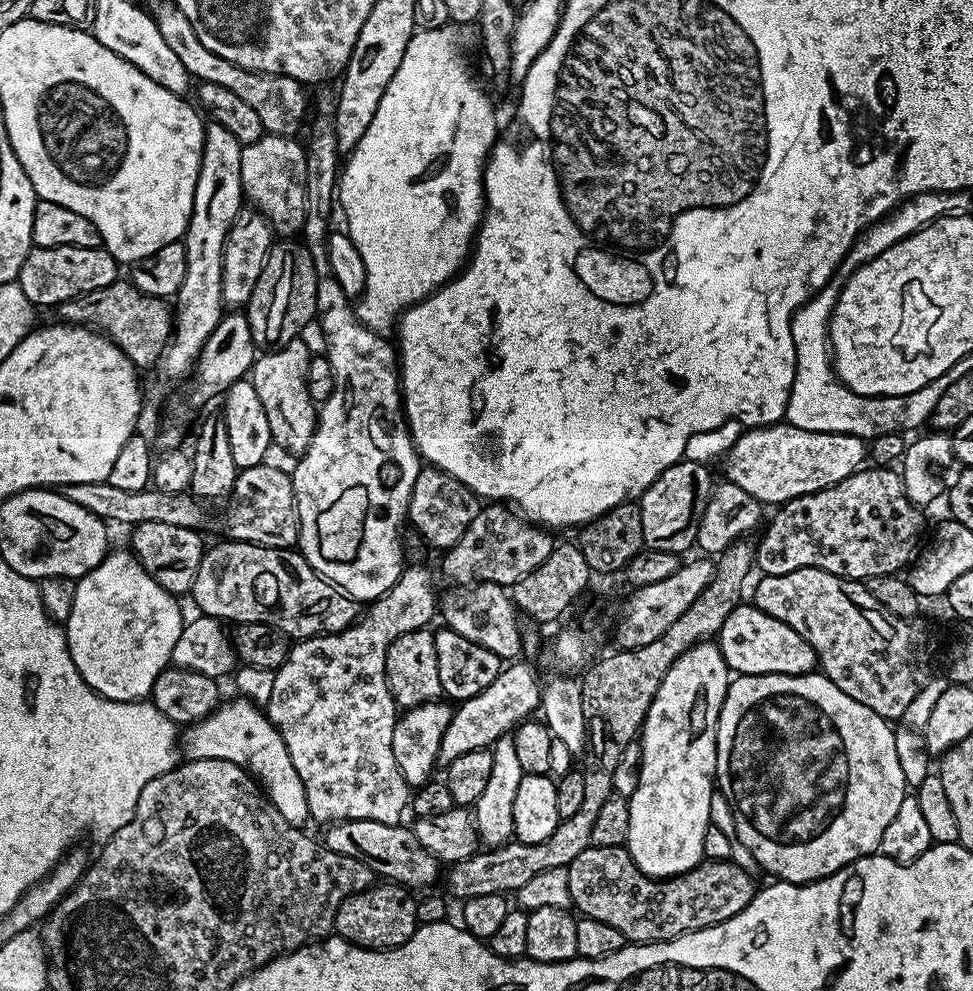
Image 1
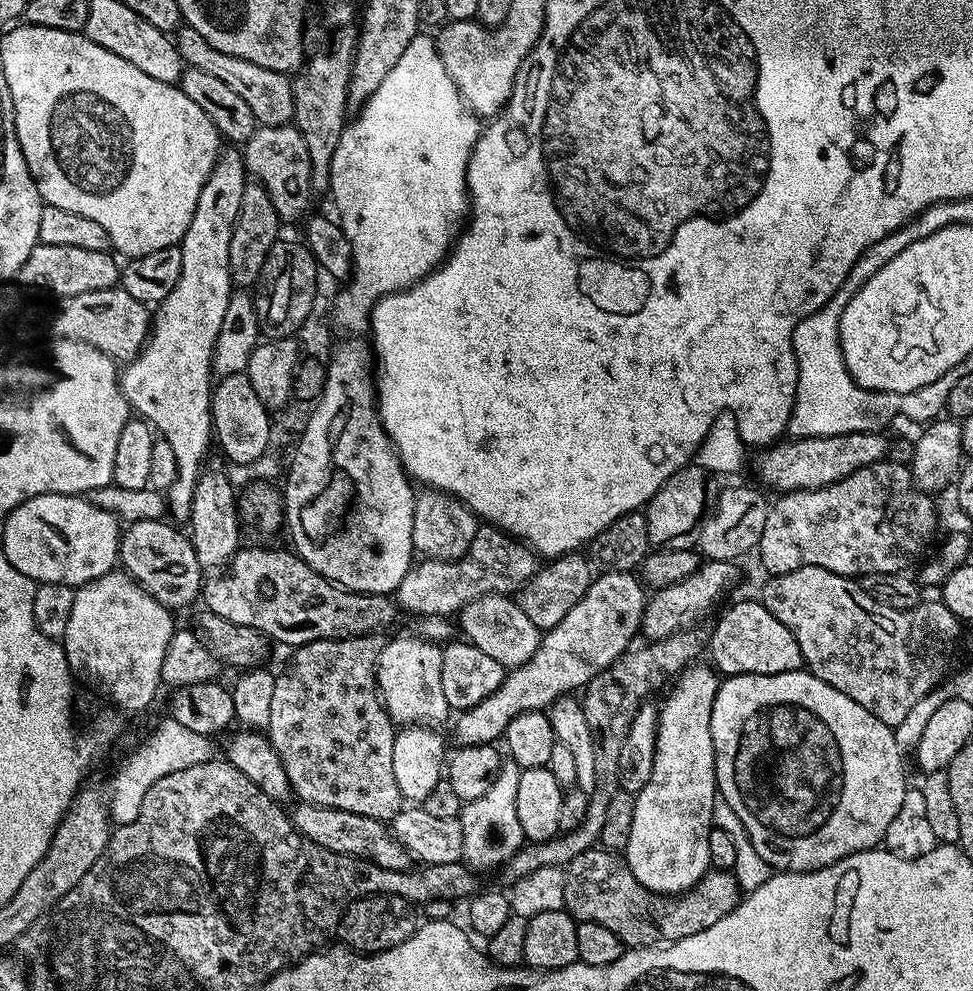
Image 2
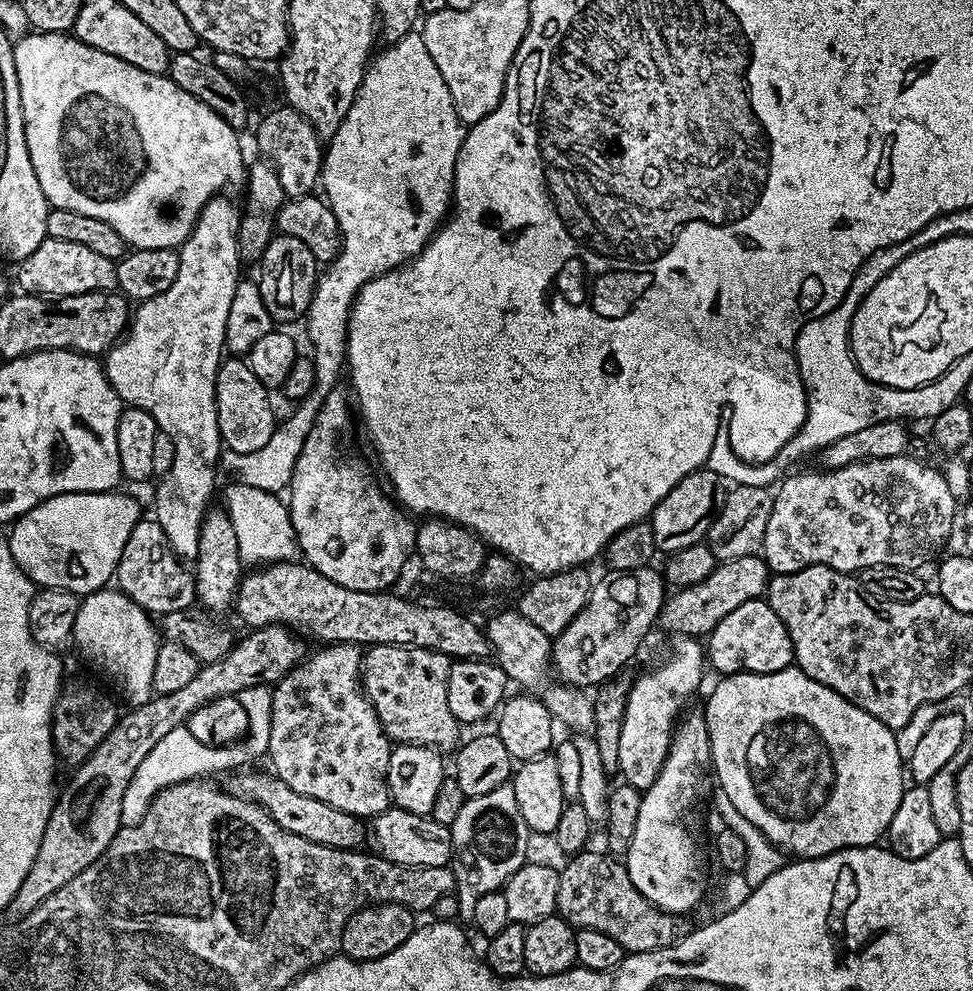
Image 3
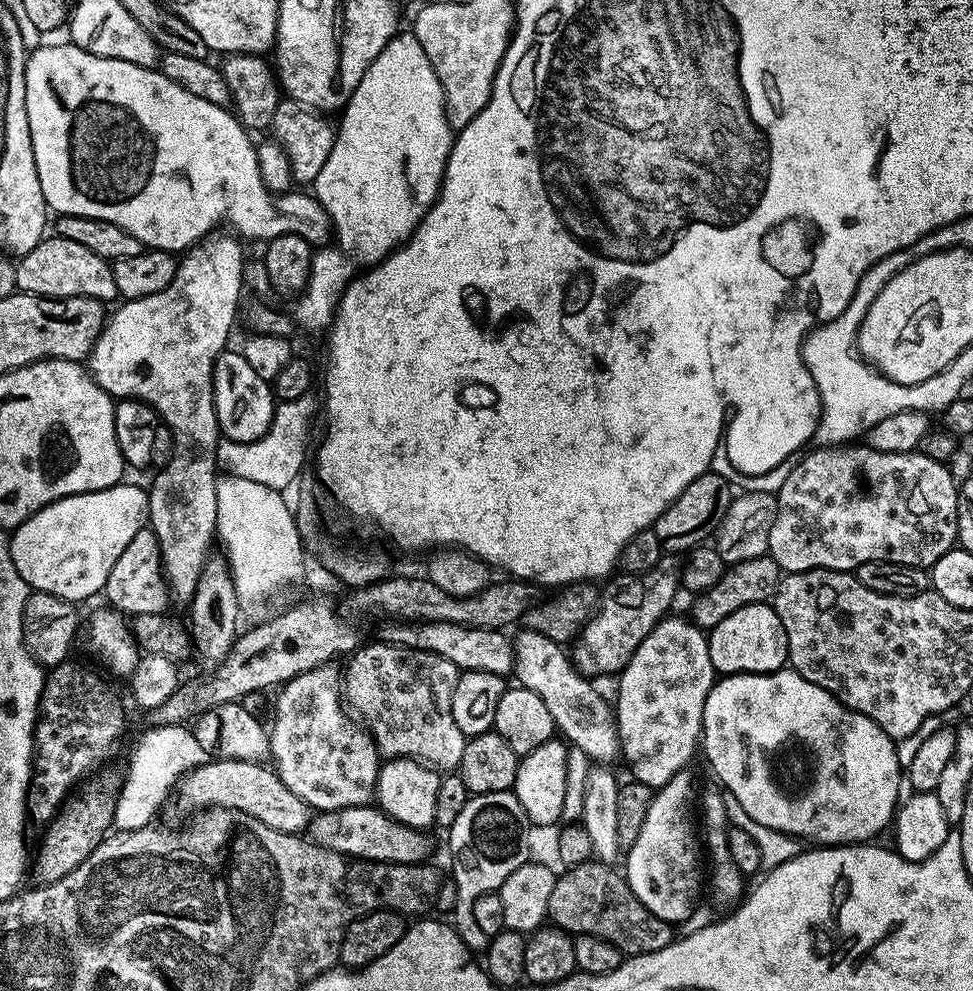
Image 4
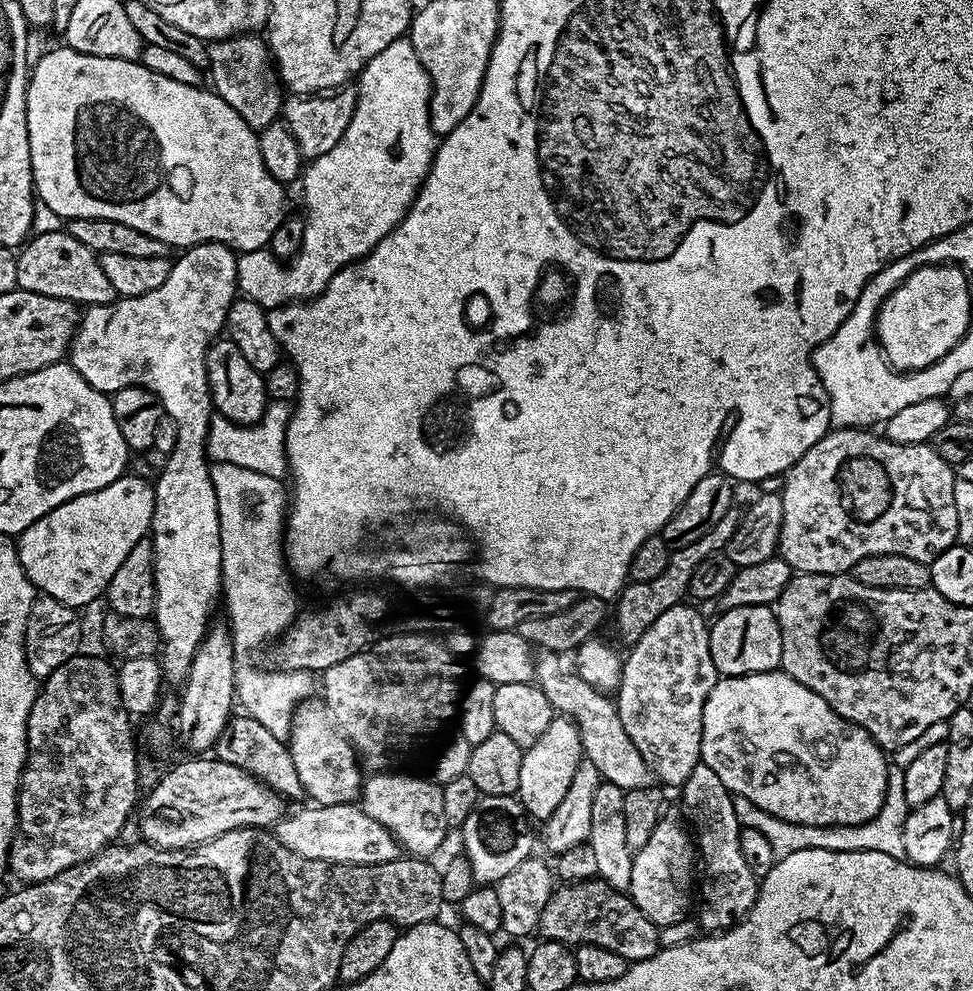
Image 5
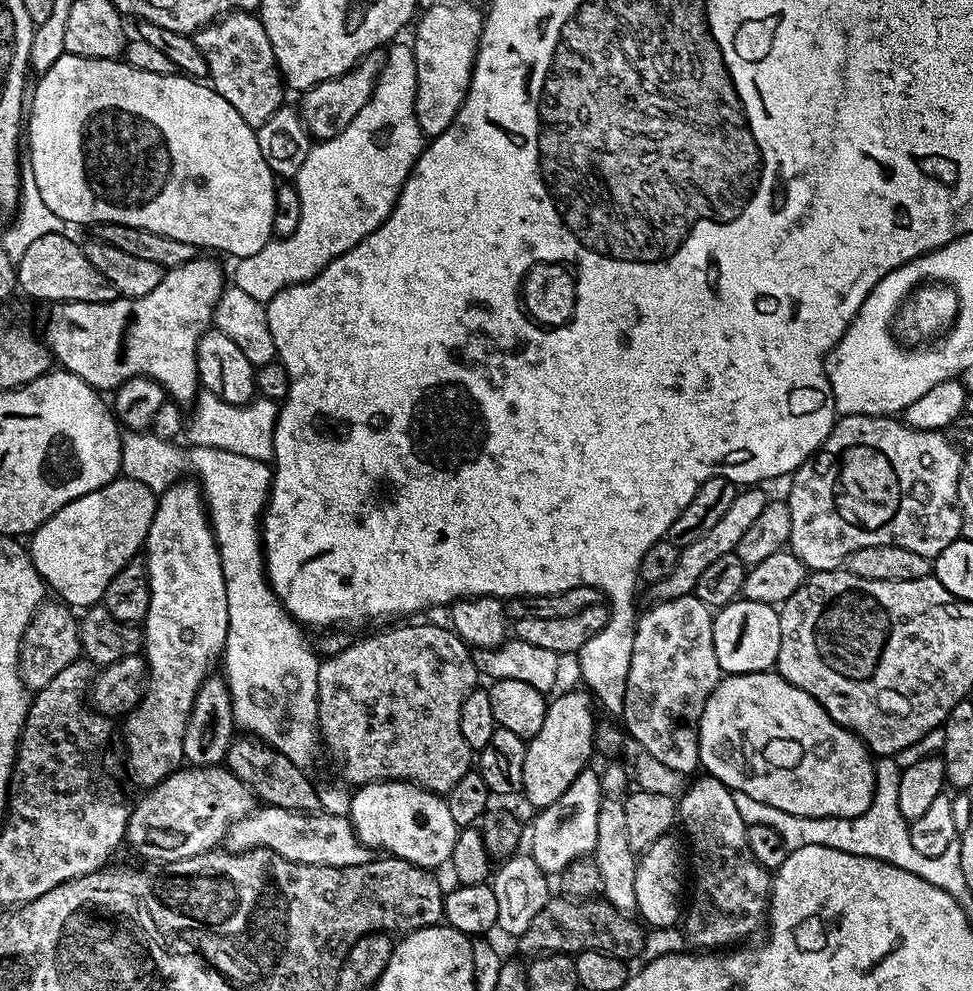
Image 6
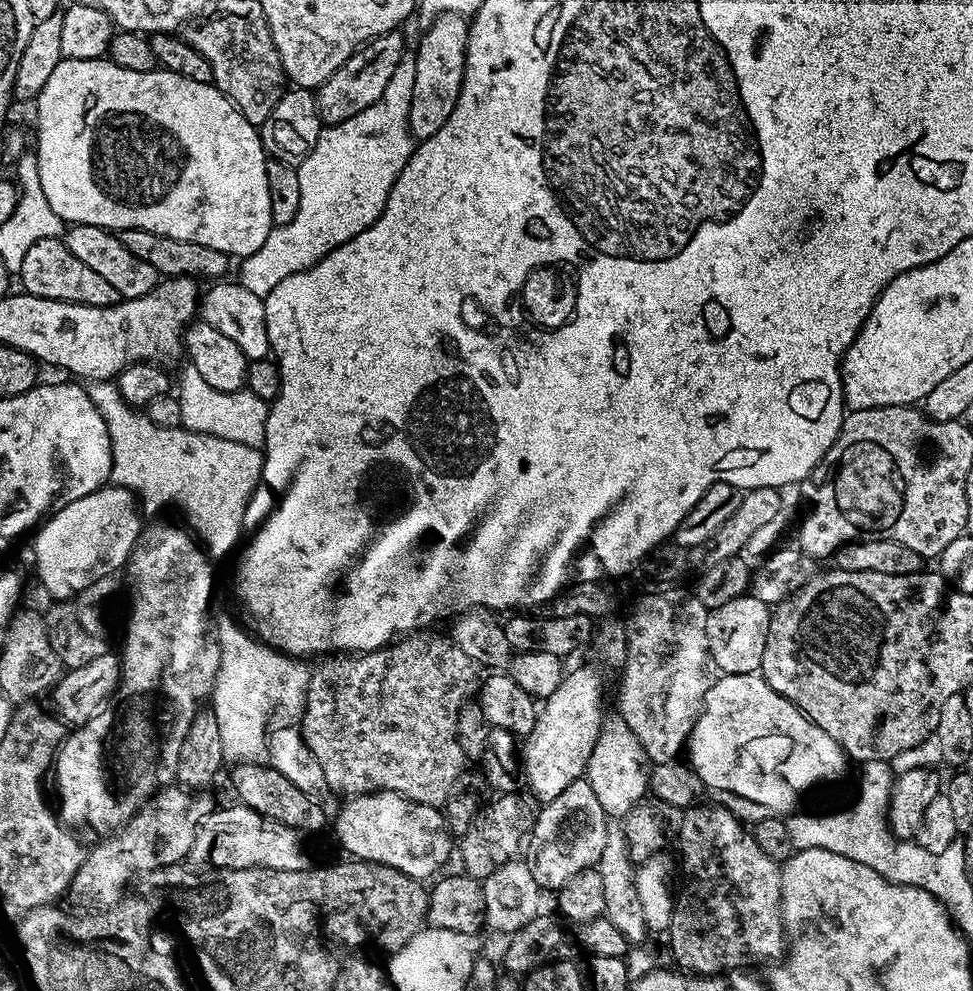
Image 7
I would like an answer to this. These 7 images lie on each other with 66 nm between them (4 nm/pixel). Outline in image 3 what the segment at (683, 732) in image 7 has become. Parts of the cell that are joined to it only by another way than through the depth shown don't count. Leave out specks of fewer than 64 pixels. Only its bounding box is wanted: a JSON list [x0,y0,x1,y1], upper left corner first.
[618,636,706,790]

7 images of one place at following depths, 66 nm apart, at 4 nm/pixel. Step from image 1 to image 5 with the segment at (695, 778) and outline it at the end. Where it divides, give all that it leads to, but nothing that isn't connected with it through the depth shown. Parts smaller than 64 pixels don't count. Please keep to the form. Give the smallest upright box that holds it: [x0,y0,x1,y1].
[629,811,698,928]

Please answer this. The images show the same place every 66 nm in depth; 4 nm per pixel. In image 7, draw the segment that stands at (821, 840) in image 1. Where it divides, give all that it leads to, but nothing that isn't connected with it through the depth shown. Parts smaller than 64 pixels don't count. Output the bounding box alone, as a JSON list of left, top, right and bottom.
[688,672,850,814]

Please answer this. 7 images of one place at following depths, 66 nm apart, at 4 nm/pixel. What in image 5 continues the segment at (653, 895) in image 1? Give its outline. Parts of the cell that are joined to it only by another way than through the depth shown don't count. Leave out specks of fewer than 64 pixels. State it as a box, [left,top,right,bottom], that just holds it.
[538,878,661,962]

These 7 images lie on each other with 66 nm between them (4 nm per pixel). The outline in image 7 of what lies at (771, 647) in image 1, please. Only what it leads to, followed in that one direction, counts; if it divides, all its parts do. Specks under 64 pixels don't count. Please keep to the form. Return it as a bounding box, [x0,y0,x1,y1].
[712,594,774,674]

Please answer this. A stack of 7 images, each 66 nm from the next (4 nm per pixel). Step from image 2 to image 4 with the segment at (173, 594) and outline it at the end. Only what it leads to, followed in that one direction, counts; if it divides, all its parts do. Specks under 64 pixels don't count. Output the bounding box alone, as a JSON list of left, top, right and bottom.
[102,526,170,618]

